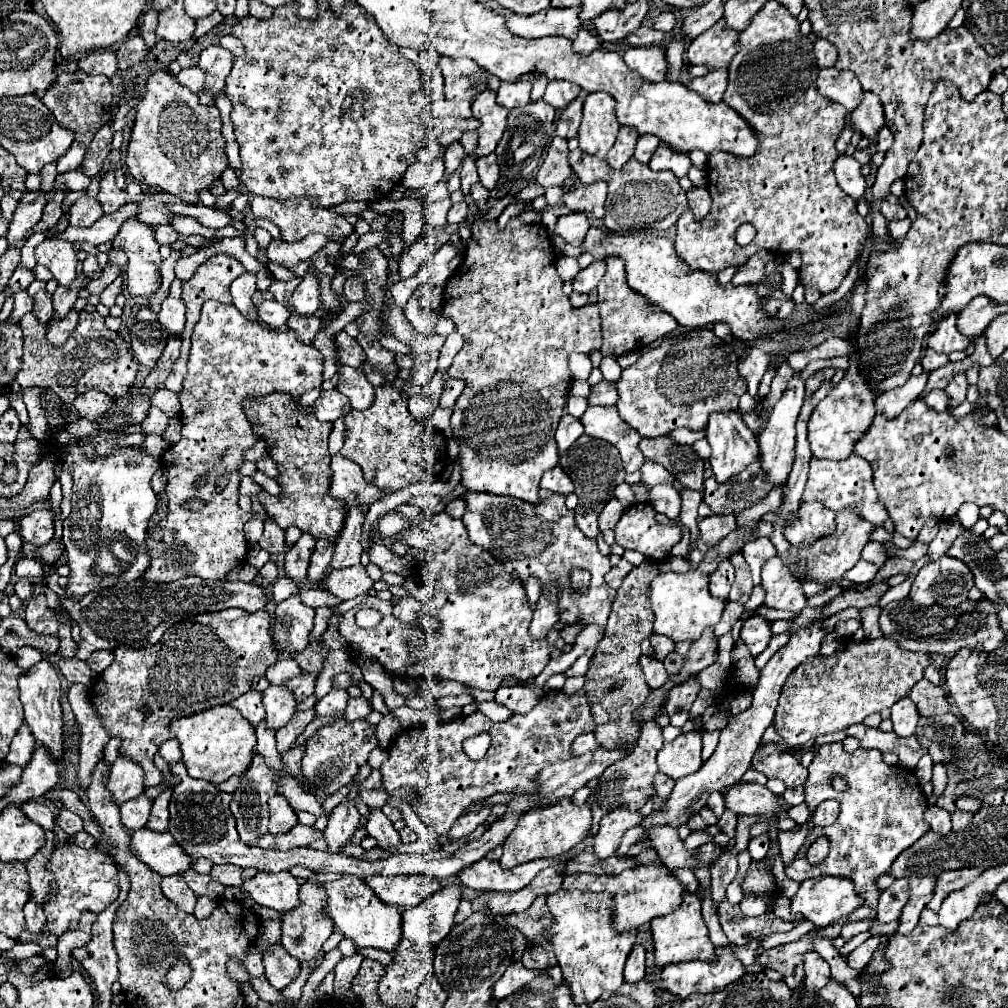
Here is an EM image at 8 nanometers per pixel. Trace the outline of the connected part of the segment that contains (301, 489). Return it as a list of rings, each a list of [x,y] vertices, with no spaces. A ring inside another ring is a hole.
[[[268,394],[266,398],[258,400],[246,400],[246,414],[254,426],[254,432],[268,442],[268,450],[272,460],[278,466],[278,484],[282,486],[284,496],[274,498],[268,492],[260,492],[258,500],[266,508],[268,516],[274,516],[276,524],[280,528],[288,526],[298,526],[302,532],[310,532],[314,538],[338,538],[338,530],[342,530],[342,518],[346,518],[346,510],[334,502],[328,494],[330,486],[330,456],[328,456],[328,436],[332,432],[332,422],[318,422],[312,408],[302,408],[298,406],[296,400],[292,398],[282,398],[282,394]]]

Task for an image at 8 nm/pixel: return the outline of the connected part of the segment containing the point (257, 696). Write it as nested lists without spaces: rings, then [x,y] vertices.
[[[250,690],[250,692],[242,694],[242,698],[236,698],[236,700],[232,702],[232,706],[238,708],[240,714],[242,714],[252,726],[258,726],[260,720],[264,718],[264,708],[262,708],[262,702],[260,702],[260,700],[262,700],[262,694]]]

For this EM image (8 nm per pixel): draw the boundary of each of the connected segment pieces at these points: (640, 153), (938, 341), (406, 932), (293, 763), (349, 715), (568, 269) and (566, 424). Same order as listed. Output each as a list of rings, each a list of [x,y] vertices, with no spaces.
[[[640,136],[640,138],[638,138],[638,144],[636,144],[634,158],[636,158],[638,162],[648,164],[648,160],[652,158],[652,154],[656,152],[658,146],[660,146],[660,138],[654,138],[654,136]]]
[[[956,314],[946,316],[938,328],[934,330],[934,334],[928,338],[928,346],[940,354],[950,354],[956,350],[966,350],[968,344],[972,342],[968,336],[960,334],[960,330],[956,328]]]
[[[446,886],[418,906],[402,912],[402,936],[412,942],[414,950],[420,952],[424,946],[438,944],[448,936],[460,894],[460,886]]]
[[[300,744],[300,746],[296,746],[296,748],[290,748],[290,752],[286,752],[286,754],[280,754],[282,760],[284,760],[286,770],[288,770],[292,776],[300,776],[300,760],[302,760],[302,756],[304,756],[304,750],[306,750],[306,746]]]
[[[350,698],[348,708],[344,712],[344,718],[348,722],[354,722],[358,718],[366,718],[370,714],[370,710],[372,710],[372,706],[370,706],[370,702],[366,698]]]
[[[570,256],[560,258],[560,260],[558,260],[558,264],[556,264],[556,268],[558,268],[558,274],[562,276],[562,280],[564,280],[564,282],[572,280],[572,278],[580,272],[580,266],[578,266],[576,258],[570,258]]]
[[[570,414],[562,416],[560,424],[558,424],[558,430],[556,430],[556,442],[558,442],[560,454],[566,452],[582,434],[584,434],[584,426],[578,418],[574,418]]]

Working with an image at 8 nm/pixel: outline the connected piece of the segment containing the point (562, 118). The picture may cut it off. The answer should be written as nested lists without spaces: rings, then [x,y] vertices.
[[[574,100],[572,104],[568,104],[568,108],[564,108],[558,114],[558,118],[556,118],[556,134],[560,138],[566,138],[566,140],[576,138],[580,118],[582,118],[582,100]]]

